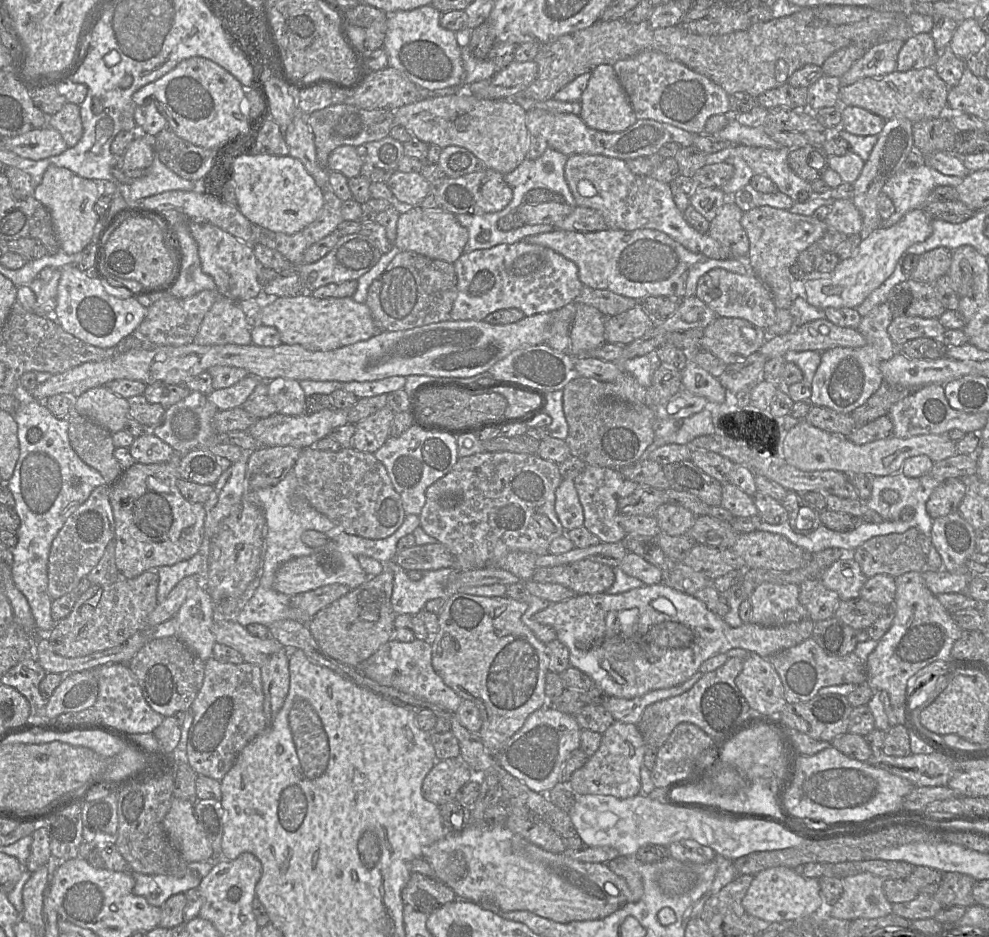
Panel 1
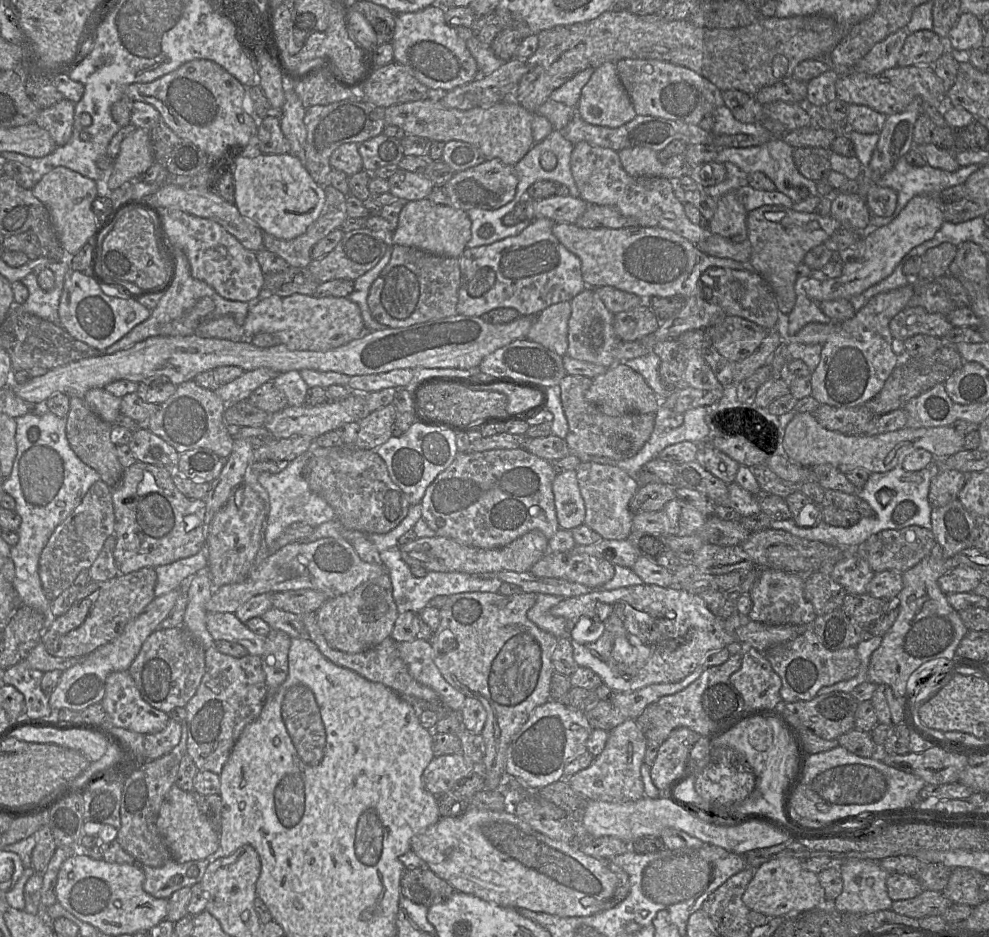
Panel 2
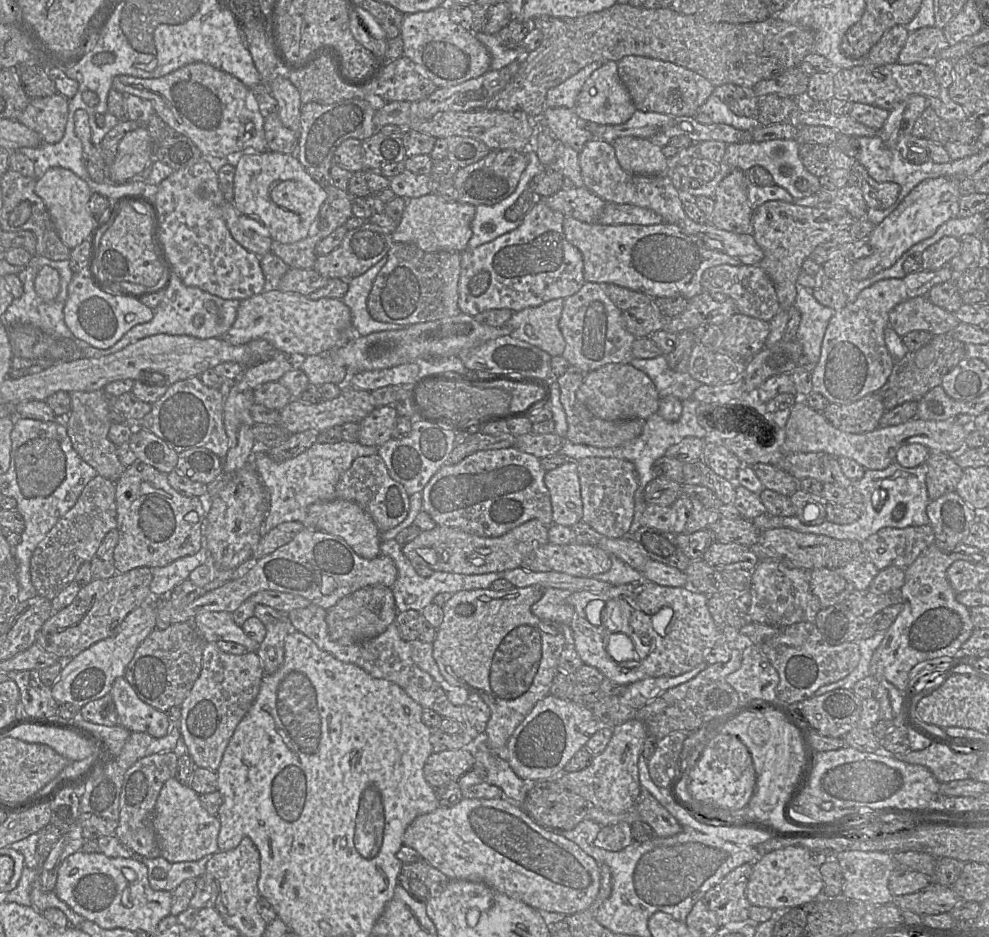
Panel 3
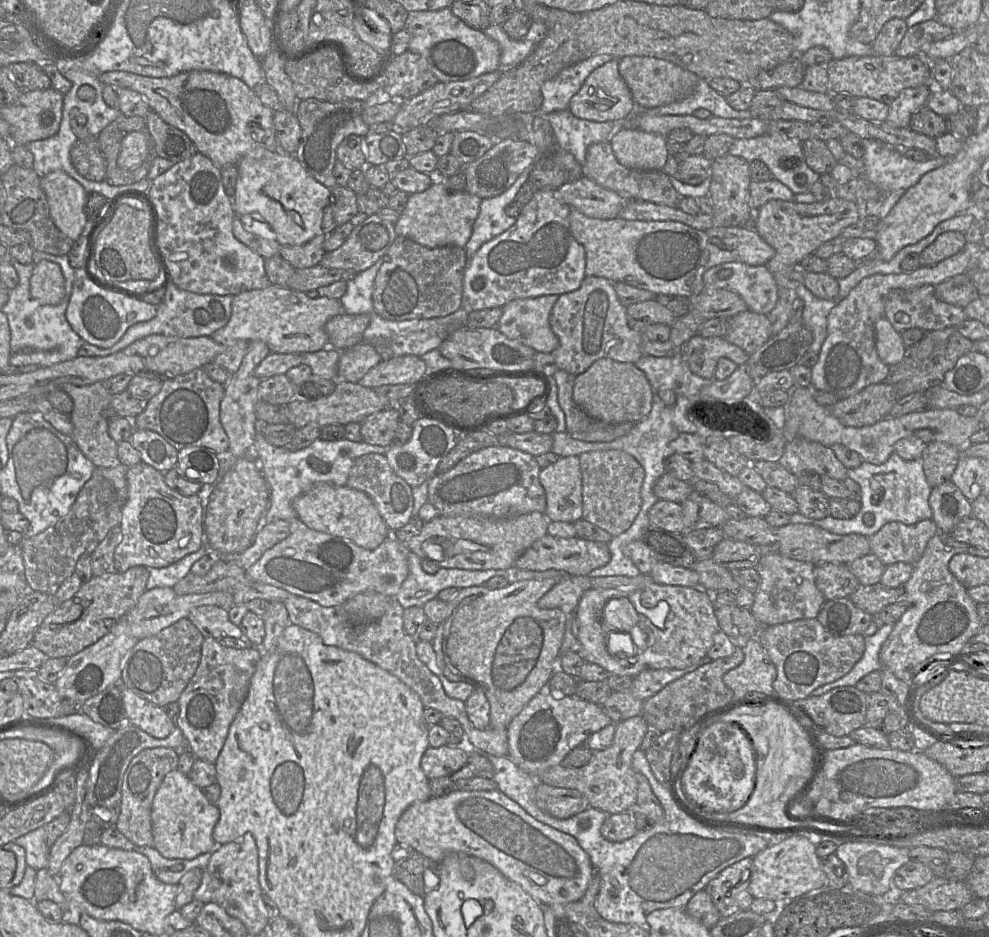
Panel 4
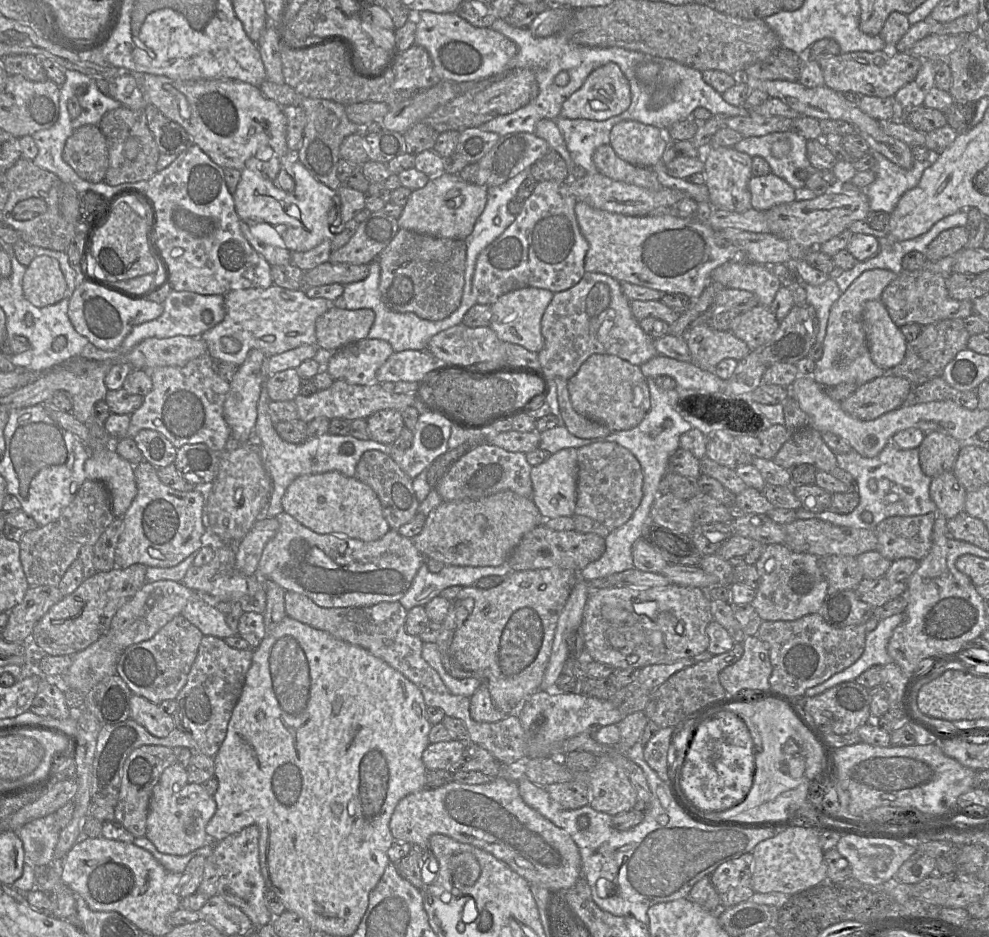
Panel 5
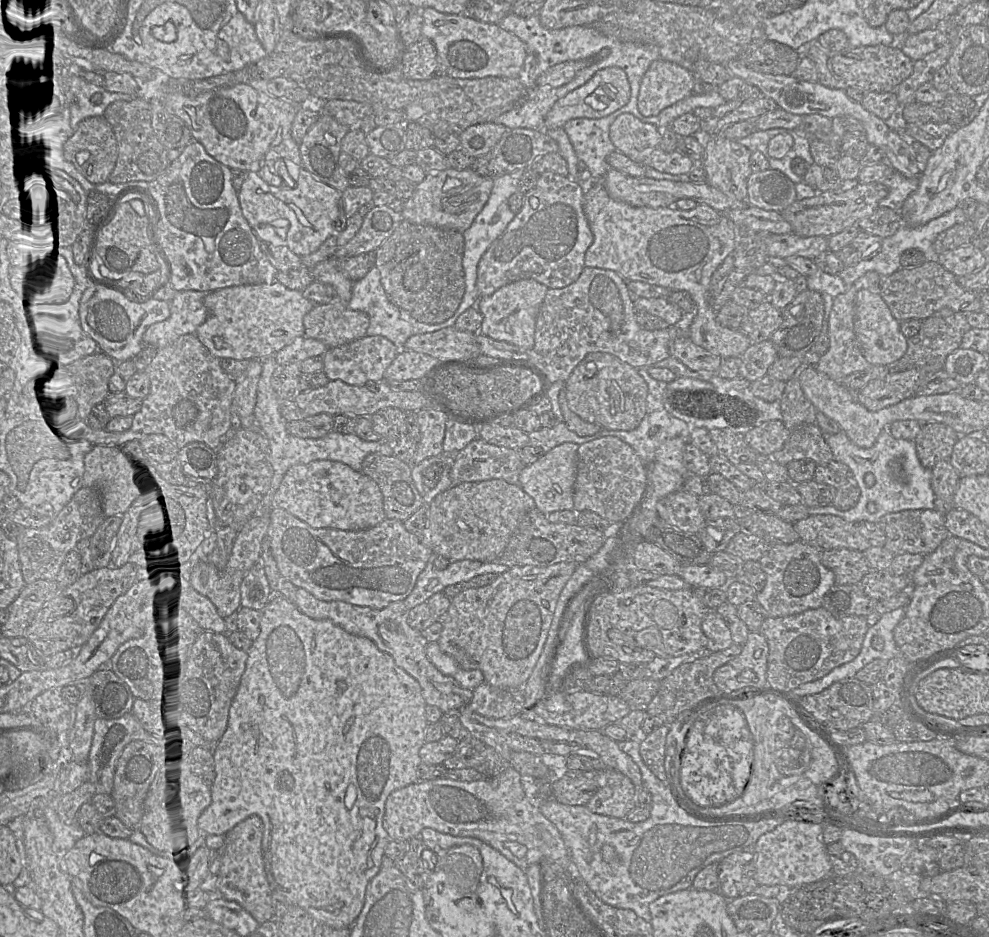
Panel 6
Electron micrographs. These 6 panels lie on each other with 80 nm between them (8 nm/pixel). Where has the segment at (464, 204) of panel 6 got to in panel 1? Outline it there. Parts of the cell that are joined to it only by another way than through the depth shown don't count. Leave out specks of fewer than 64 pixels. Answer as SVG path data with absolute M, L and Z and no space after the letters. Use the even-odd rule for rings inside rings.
M414 206L400 214L397 223L397 238L393 247L453 264L464 253L468 239L468 230L458 222L456 215L443 209L425 209L422 206Z

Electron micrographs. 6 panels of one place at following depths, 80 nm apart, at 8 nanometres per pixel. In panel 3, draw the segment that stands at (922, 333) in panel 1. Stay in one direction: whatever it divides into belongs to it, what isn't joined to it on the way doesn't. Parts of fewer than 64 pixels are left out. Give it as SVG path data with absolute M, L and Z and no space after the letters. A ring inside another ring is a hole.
M927 296L906 300L889 313L889 326L901 338L920 330L933 336L947 334L959 323L954 313L934 305Z

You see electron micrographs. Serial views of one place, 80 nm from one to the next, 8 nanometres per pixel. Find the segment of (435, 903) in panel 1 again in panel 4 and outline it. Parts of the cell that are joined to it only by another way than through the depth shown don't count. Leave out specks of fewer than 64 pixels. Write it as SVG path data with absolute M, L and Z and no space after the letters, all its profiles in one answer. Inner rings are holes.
M415 851L410 857L396 862L393 874L411 892L424 898L424 872L432 863L435 862Z

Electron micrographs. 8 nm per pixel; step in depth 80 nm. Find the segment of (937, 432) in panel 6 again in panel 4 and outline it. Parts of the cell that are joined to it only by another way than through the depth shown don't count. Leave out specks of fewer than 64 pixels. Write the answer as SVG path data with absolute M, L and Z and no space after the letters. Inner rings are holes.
M930 442L922 454L923 471L931 488L951 477L958 465L961 449L943 442Z

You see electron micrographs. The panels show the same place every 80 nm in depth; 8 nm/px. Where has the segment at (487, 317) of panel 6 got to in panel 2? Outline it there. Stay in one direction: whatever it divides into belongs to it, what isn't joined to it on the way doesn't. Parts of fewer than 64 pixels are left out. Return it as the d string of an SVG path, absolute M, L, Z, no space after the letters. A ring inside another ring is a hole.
M569 301L550 305L534 317L526 338L562 357L567 355L570 315Z

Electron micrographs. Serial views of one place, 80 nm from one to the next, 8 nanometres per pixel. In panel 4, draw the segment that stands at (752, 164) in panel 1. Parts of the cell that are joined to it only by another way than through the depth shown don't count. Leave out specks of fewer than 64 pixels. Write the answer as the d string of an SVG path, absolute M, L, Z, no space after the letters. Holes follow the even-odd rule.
M764 134L754 138L735 139L728 154L741 157L749 163L756 160L765 163L773 178L786 185L795 195L810 191L812 185L820 177L807 165L803 154L802 141L797 138Z

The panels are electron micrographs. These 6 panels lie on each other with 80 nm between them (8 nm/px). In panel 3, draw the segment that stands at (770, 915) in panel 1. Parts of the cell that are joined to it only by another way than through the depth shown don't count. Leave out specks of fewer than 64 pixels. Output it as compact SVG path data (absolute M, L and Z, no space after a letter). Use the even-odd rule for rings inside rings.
M788 846L768 852L752 863L746 896L751 905L771 909L792 908L821 896L823 889L820 867L811 863L811 851L801 846Z

